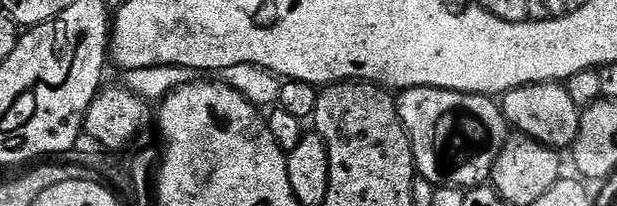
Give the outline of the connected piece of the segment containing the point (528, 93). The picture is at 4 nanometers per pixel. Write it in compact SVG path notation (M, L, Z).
M561 83L529 84L503 92L500 97L507 125L515 133L532 138L555 150L569 149L576 142L582 112Z

